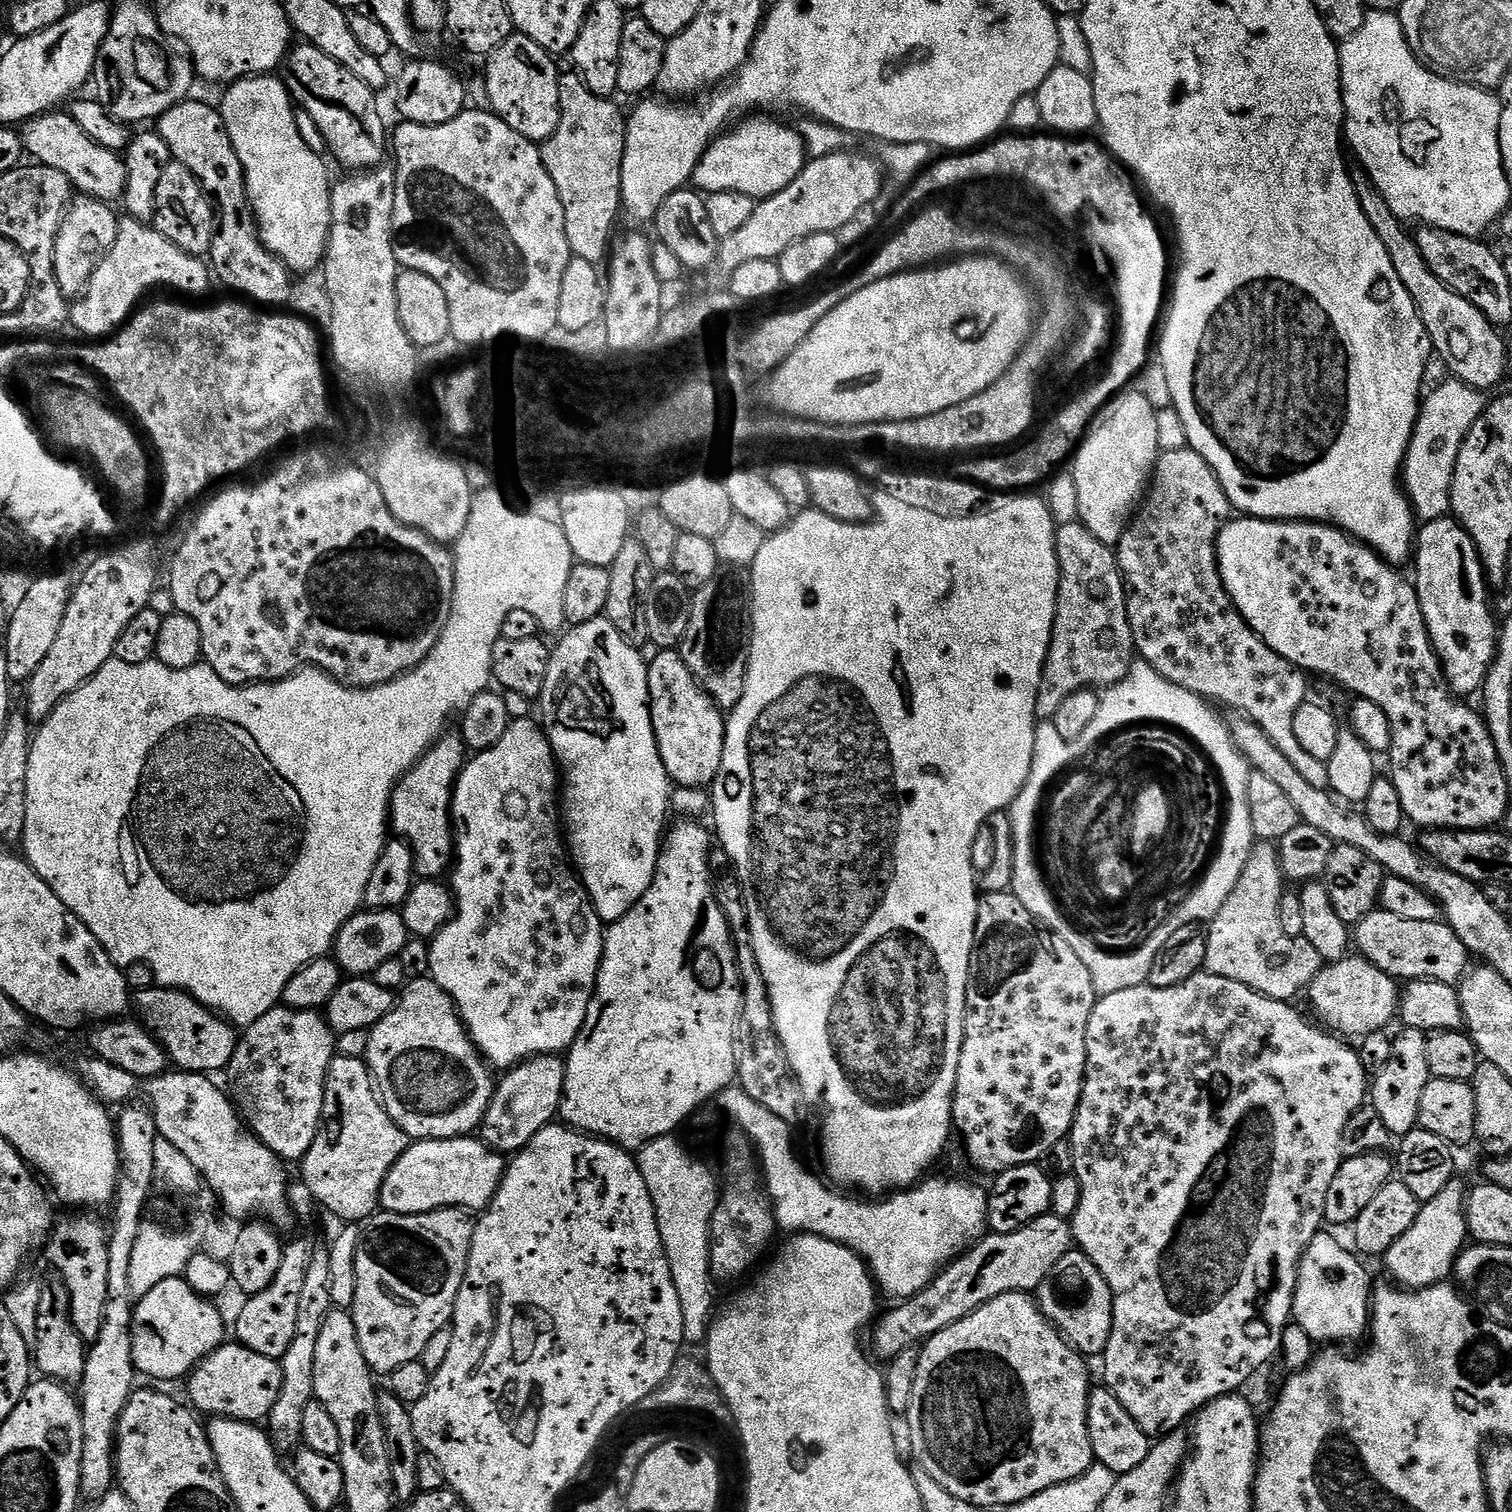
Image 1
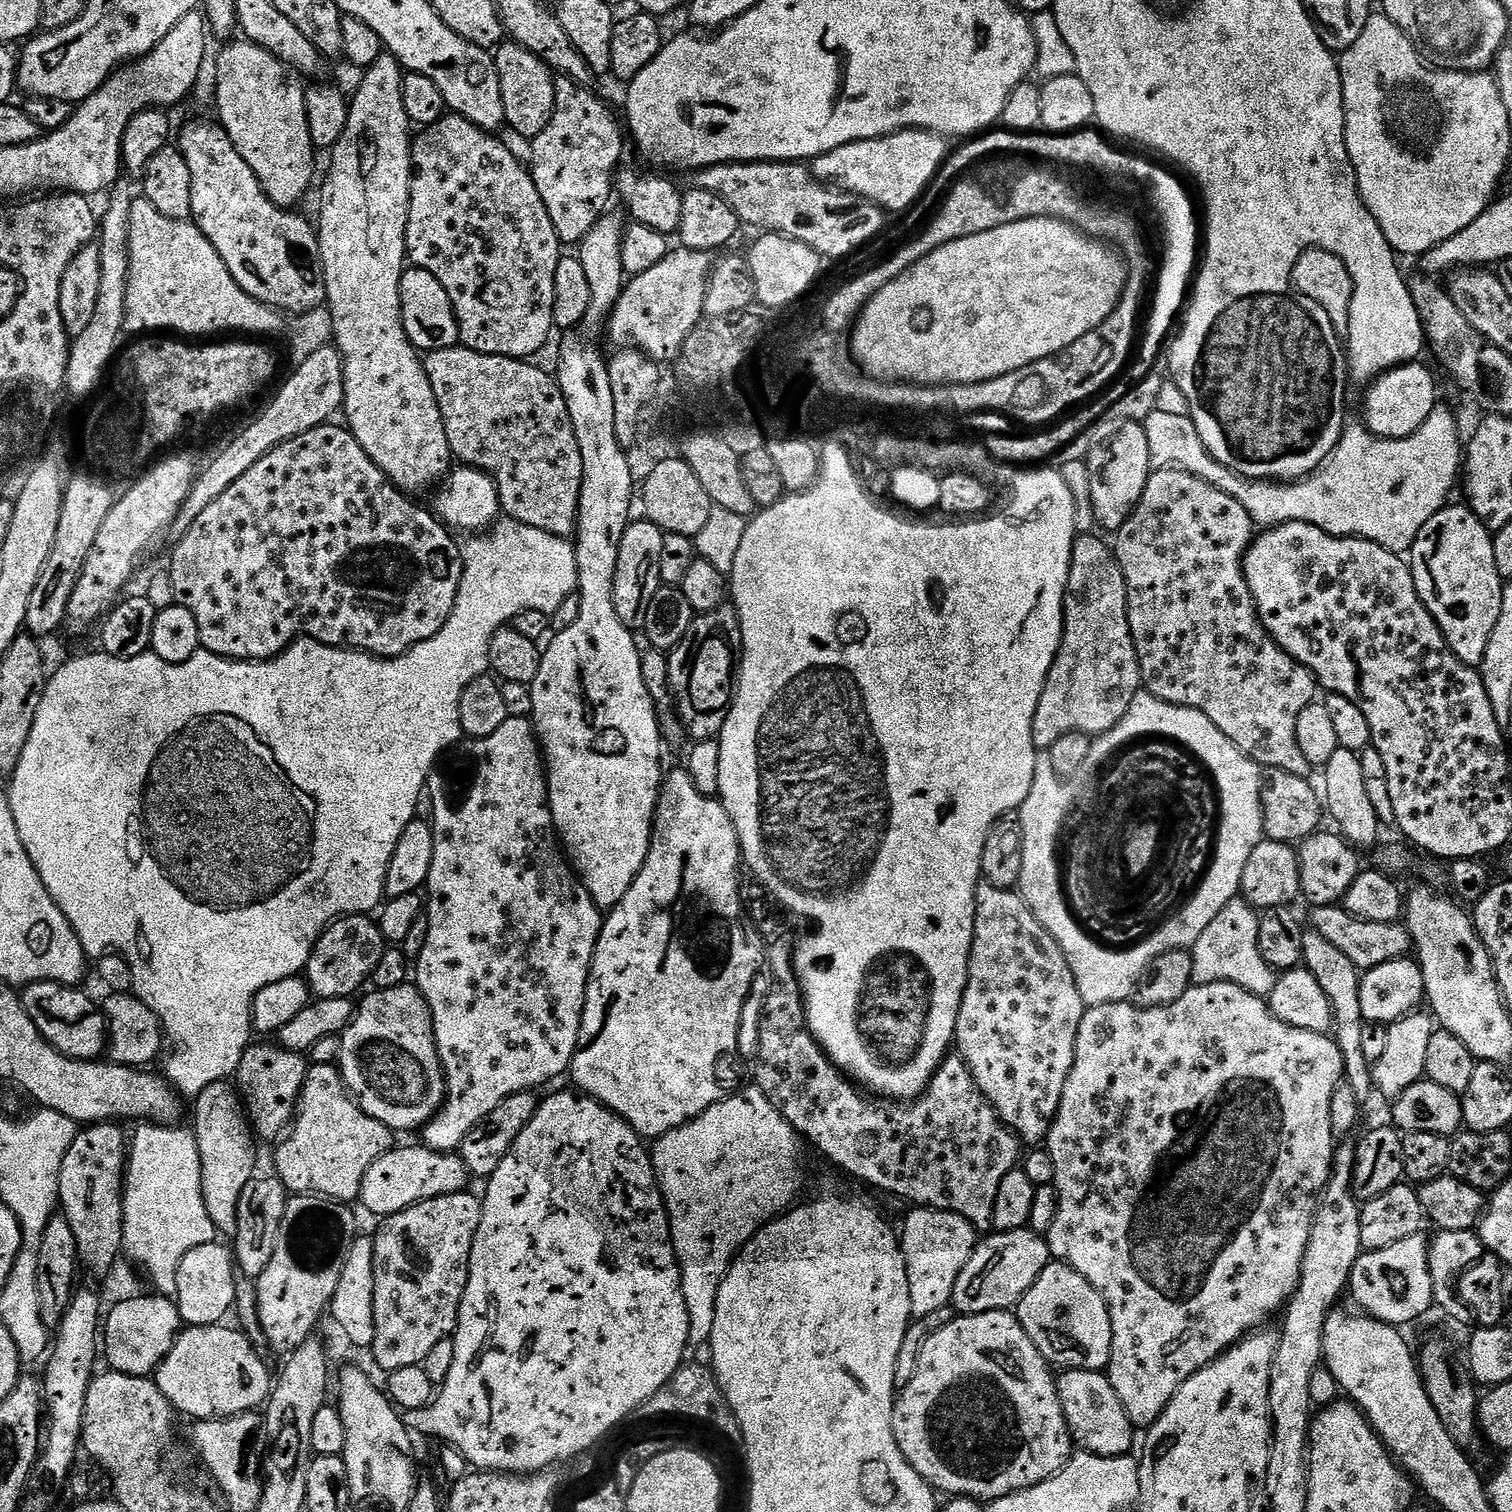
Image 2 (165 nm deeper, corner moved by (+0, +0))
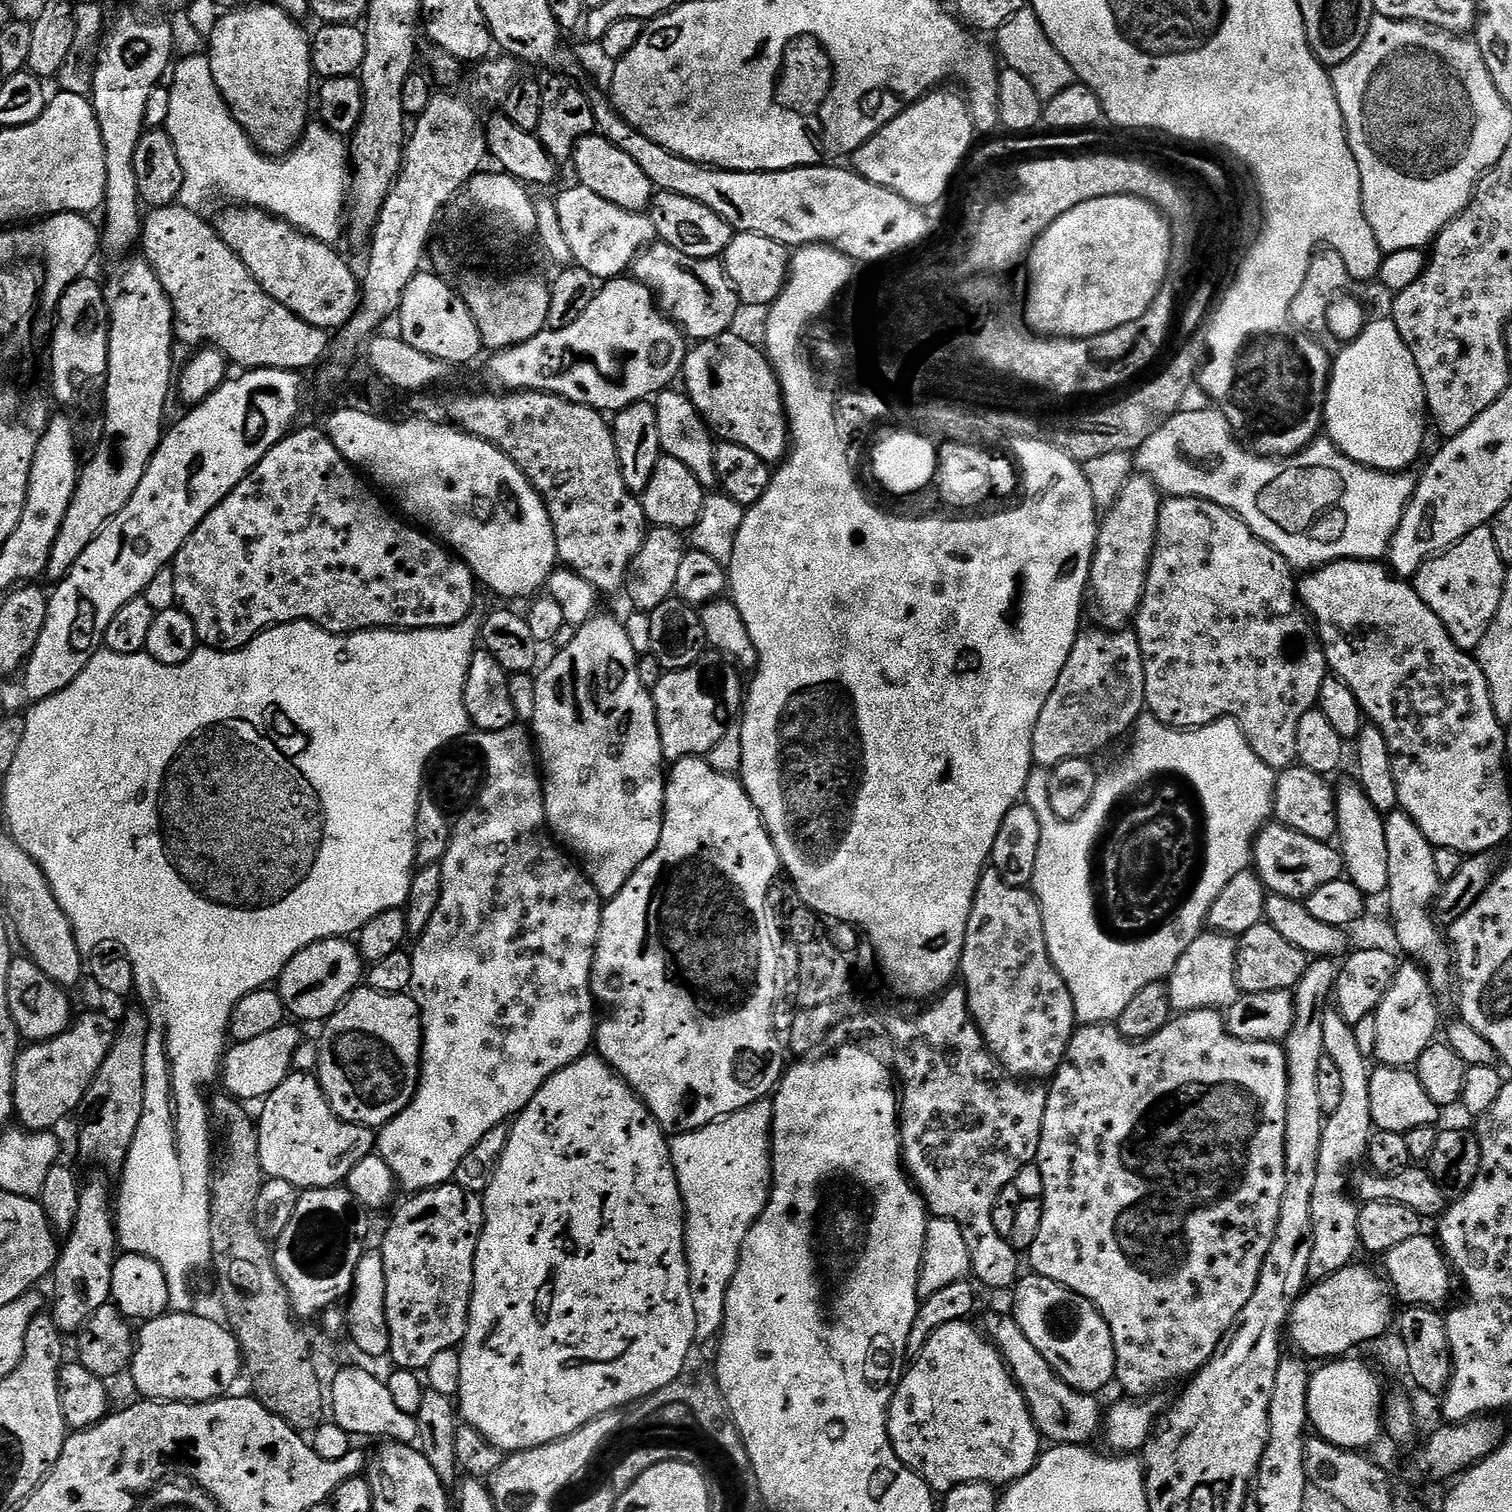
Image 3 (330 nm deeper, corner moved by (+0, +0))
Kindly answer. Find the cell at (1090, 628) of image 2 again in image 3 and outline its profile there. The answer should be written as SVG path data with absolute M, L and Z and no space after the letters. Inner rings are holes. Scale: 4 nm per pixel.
M1085 627L1076 637L1070 658L1066 658L1066 666L1062 666L1042 714L1038 714L1032 762L1045 770L1067 760L1095 757L1095 752L1114 743L1123 732L1131 733L1145 711L1146 674L1135 631L1095 627Z

